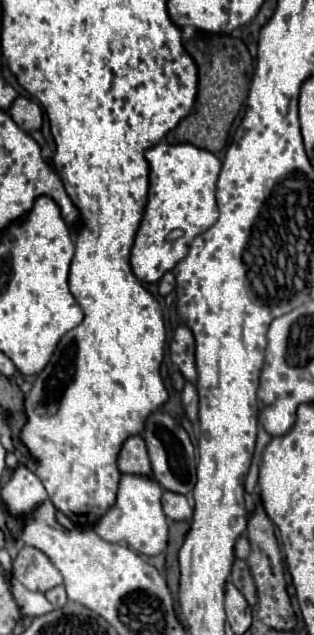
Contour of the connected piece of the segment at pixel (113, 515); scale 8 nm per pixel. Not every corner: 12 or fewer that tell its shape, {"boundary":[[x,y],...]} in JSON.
{"boundary":[[122,474],[94,530],[142,556],[164,552],[168,522],[154,478]]}

